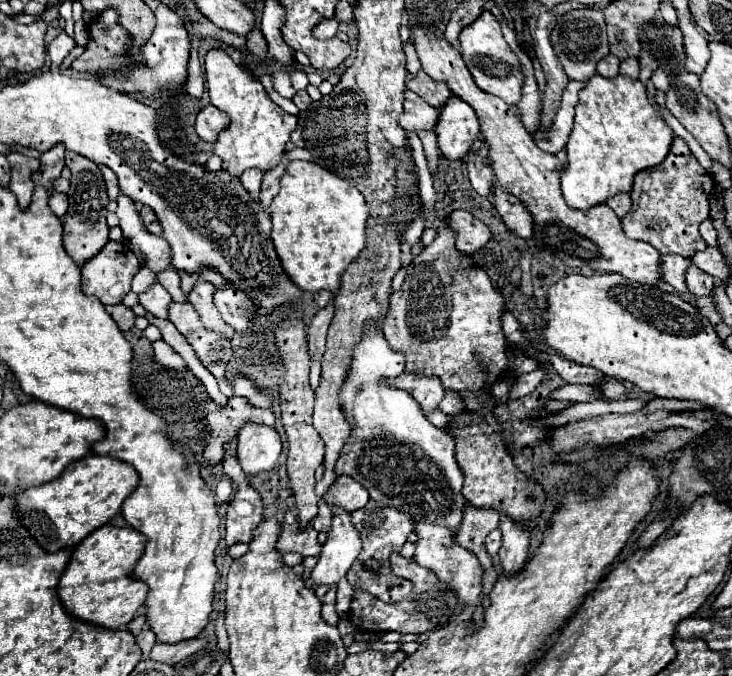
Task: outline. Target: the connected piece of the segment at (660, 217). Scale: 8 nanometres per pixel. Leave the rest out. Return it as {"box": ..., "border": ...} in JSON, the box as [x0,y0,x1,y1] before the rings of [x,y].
{"box":[622,136,714,258],"border":[[[674,136],[668,156],[654,168],[640,170],[634,176],[632,186],[632,210],[622,218],[622,228],[628,238],[654,244],[660,254],[680,254],[690,258],[694,252],[704,250],[706,242],[698,232],[698,226],[710,214],[708,196],[714,192],[714,180],[706,172],[688,144]]]}

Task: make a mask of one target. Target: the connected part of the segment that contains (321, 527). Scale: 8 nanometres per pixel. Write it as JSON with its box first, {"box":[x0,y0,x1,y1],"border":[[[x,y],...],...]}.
{"box":[312,502,334,532],"border":[[[320,502],[320,510],[318,510],[318,516],[314,518],[312,526],[318,532],[328,532],[330,526],[332,526],[332,518],[334,518],[334,512],[330,510],[330,506],[326,502]]]}

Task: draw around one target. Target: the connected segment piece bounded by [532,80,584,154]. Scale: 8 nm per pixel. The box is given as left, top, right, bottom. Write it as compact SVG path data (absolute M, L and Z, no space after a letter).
M570 80L564 94L562 94L562 102L560 102L560 108L556 110L552 126L550 128L538 128L536 132L532 132L532 140L536 142L536 146L540 150L556 154L566 146L566 138L572 130L574 106L578 102L578 90L580 88L584 88L584 82Z

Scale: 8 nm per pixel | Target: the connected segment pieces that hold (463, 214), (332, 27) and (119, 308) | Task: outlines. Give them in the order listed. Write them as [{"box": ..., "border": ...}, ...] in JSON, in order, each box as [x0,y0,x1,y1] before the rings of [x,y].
[{"box":[450,210,490,254],"border":[[[454,210],[450,218],[452,218],[452,228],[456,230],[456,246],[460,248],[460,252],[474,254],[490,240],[488,226],[470,212]]]},{"box":[312,18,338,40],"border":[[[330,18],[330,20],[322,20],[320,24],[314,26],[312,34],[314,38],[320,38],[320,40],[326,40],[326,38],[332,38],[336,32],[338,32],[338,20],[336,18]]]},{"box":[106,304,134,330],"border":[[[112,304],[112,306],[106,306],[106,312],[114,318],[114,322],[120,326],[120,330],[130,330],[134,326],[134,312],[132,308],[124,306],[124,304]]]}]

